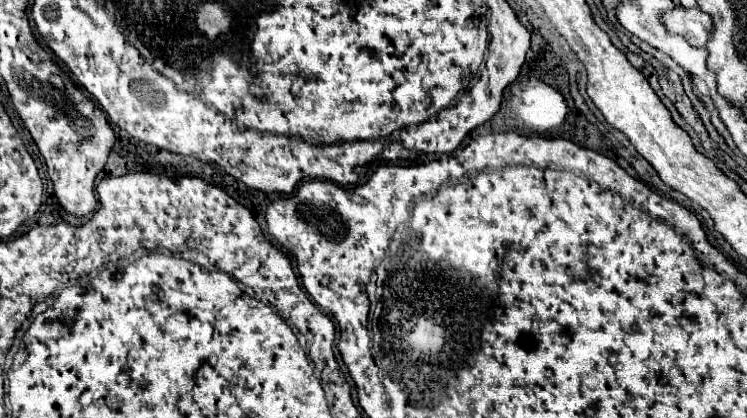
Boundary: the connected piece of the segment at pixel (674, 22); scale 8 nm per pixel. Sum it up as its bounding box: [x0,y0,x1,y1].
[663,6,713,46]

